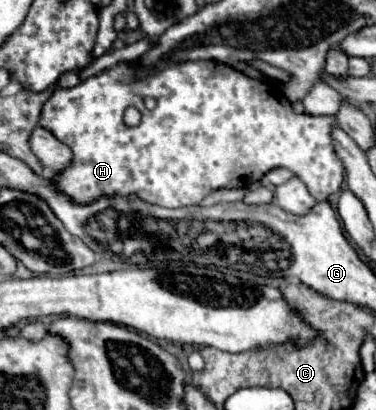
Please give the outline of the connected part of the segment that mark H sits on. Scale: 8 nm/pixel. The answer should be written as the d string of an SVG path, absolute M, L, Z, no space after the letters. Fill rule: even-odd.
M197 60L197 62L183 62L175 68L167 68L163 72L157 72L153 76L147 76L145 80L135 80L133 78L133 68L123 62L119 66L115 66L113 70L107 70L103 72L101 76L93 76L77 86L73 86L71 90L55 90L53 96L47 100L47 104L43 106L43 114L41 114L41 124L43 128L47 128L49 132L53 132L63 144L67 144L73 152L73 160L67 168L63 168L61 172L51 172L51 180L55 184L55 190L59 190L61 194L65 194L67 198L71 198L75 204L91 204L103 196L111 196L111 194L121 194L125 198L131 198L131 196L137 196L139 200L143 202L149 202L149 204L157 204L157 206L163 206L163 208L181 208L181 206L193 206L193 204L199 204L207 194L215 192L215 190L221 190L221 188L247 188L251 186L253 182L261 180L269 170L273 168L287 168L291 170L297 178L303 180L303 184L307 186L309 194L321 202L321 200L327 200L331 194L339 192L341 190L341 184L343 184L343 164L341 160L335 156L335 150L331 146L331 128L337 124L335 122L335 116L309 116L309 114L295 114L293 108L291 108L291 102L281 94L279 88L267 84L267 82L261 82L261 80L255 80L255 78L249 78L245 76L243 72L237 72L233 70L231 66L227 64L221 64L221 62L213 62L213 60ZM145 98L153 98L157 104L153 110L145 108L143 100ZM127 106L135 106L139 112L141 112L141 122L137 126L127 126L123 122L123 112Z

